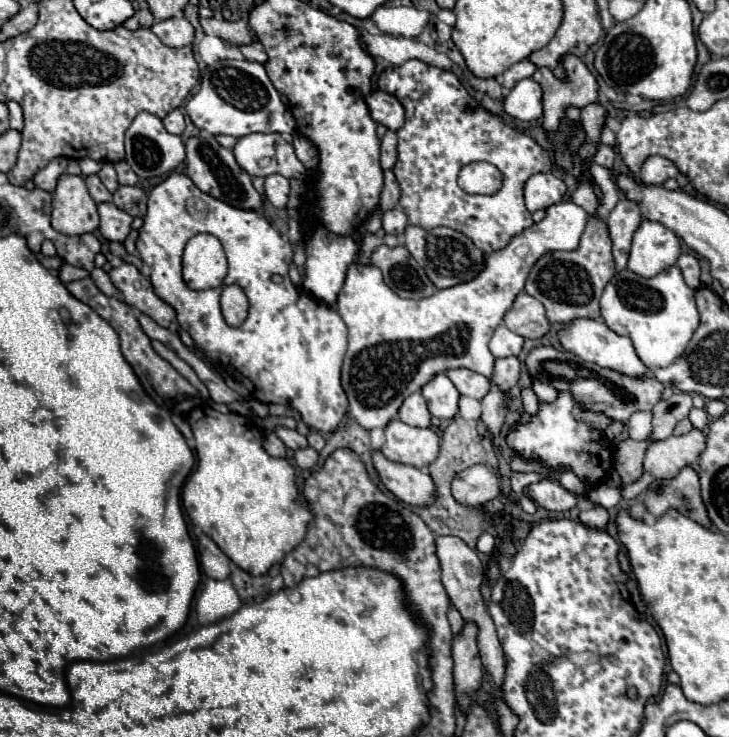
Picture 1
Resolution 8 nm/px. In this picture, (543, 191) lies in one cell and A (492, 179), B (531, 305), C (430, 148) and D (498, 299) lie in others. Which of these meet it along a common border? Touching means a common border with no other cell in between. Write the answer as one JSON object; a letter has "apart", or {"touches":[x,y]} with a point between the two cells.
{"A":"apart","B":"apart","C":{"touches":[524,187]},"D":{"touches":[554,203]}}

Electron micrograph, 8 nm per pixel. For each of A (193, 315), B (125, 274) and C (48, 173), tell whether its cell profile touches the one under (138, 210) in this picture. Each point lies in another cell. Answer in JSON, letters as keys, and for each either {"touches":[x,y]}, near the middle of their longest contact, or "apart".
{"A":{"touches":[146,204]},"B":"apart","C":"apart"}

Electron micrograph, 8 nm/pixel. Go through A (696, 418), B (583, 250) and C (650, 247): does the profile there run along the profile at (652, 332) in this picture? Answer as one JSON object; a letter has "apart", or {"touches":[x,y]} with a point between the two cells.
{"A":"apart","B":{"touches":[601,295]},"C":{"touches":[649,276]}}

